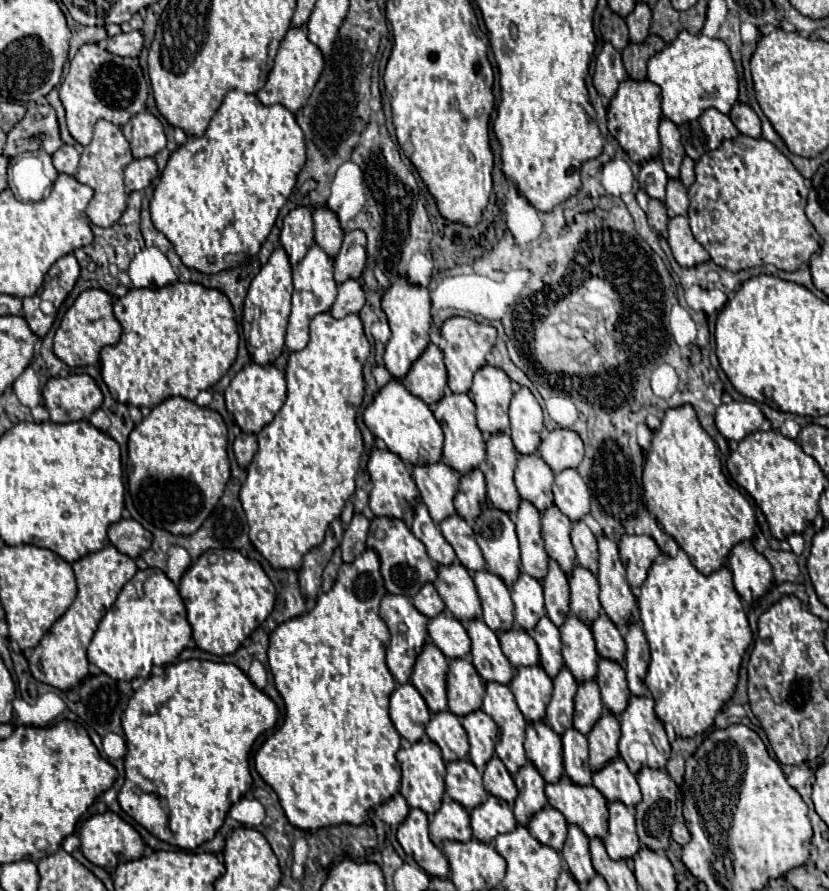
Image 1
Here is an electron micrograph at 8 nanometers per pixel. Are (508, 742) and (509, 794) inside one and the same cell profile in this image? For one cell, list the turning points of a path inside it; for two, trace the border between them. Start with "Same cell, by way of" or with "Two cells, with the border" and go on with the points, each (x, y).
Two cells, with the border (495, 753), (497, 753), (497, 756), (501, 758), (503, 764), (505, 764), (505, 766), (507, 767), (507, 770), (509, 770), (509, 772), (513, 775)

